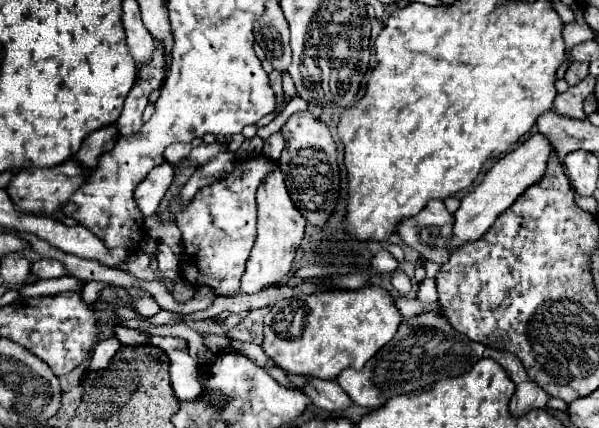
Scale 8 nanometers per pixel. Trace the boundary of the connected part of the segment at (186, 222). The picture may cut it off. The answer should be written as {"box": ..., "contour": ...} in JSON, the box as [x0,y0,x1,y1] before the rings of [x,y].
{"box":[172,155,276,297],"contour":[[[264,155],[236,159],[232,173],[208,187],[202,187],[188,207],[172,205],[174,223],[182,231],[184,253],[180,261],[182,277],[196,289],[208,287],[214,295],[232,297],[240,287],[246,261],[256,241],[256,189],[276,165]]]}

